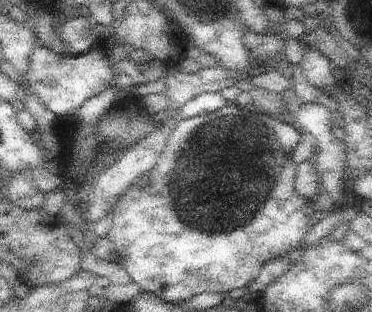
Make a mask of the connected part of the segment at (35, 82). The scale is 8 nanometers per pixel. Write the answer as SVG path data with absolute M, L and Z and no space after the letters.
M37 44L30 56L30 65L25 79L17 77L57 117L76 115L77 111L91 97L100 95L113 81L114 71L106 54L94 47L82 55L58 53L44 45Z

